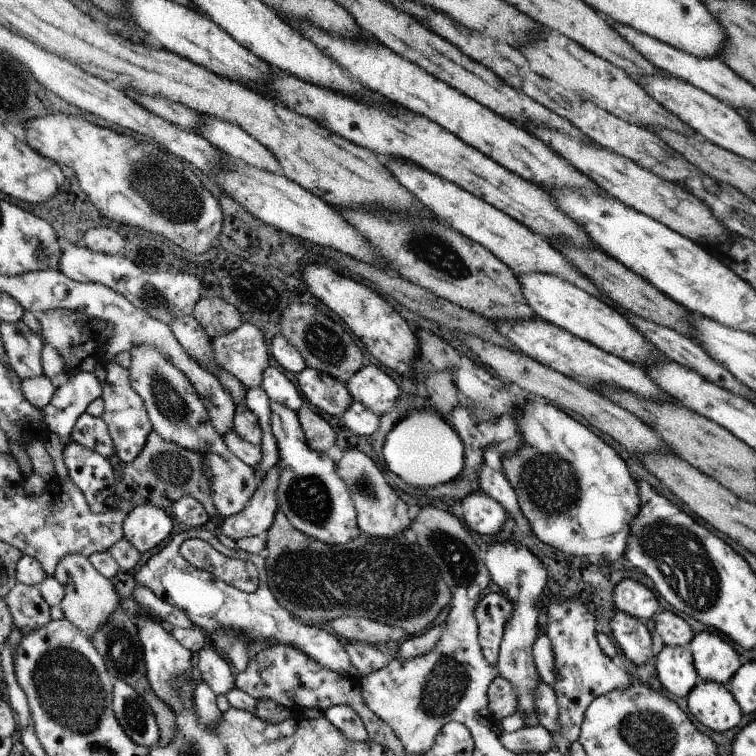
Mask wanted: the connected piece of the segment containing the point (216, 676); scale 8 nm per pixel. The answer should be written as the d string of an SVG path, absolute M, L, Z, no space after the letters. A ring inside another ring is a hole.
M206 646L198 651L198 670L200 676L216 696L225 695L234 688L234 674L230 670L230 664L220 658L211 646Z

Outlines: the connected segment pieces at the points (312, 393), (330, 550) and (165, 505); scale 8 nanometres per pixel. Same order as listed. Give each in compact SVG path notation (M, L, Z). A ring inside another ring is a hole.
M308 366L299 372L298 386L318 410L330 416L340 416L354 401L346 382Z
M278 509L272 526L267 530L265 557L269 587L278 604L310 626L328 628L328 623L336 618L364 617L392 627L398 626L408 634L420 634L426 628L434 628L434 620L452 600L452 592L434 559L418 546L418 542L408 542L403 534L387 539L361 534L346 544L332 546L302 534Z
M152 432L141 454L132 463L125 463L124 476L117 483L113 506L118 506L122 500L132 498L138 505L148 503L170 513L175 502L183 496L191 496L202 504L210 518L216 517L217 510L212 502L212 489L205 472L205 460L202 458L200 454L190 452L175 442L168 442L160 434Z

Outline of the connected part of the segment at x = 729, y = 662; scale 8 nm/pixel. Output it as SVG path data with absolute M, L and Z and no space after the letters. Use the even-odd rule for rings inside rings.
M702 631L694 635L688 647L700 679L725 684L741 666L738 653L720 634Z

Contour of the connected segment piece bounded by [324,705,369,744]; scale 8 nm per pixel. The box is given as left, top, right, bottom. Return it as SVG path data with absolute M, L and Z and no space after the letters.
M334 705L334 708L329 708L325 712L324 717L334 724L342 734L346 734L346 738L353 744L369 739L360 714L350 706Z

